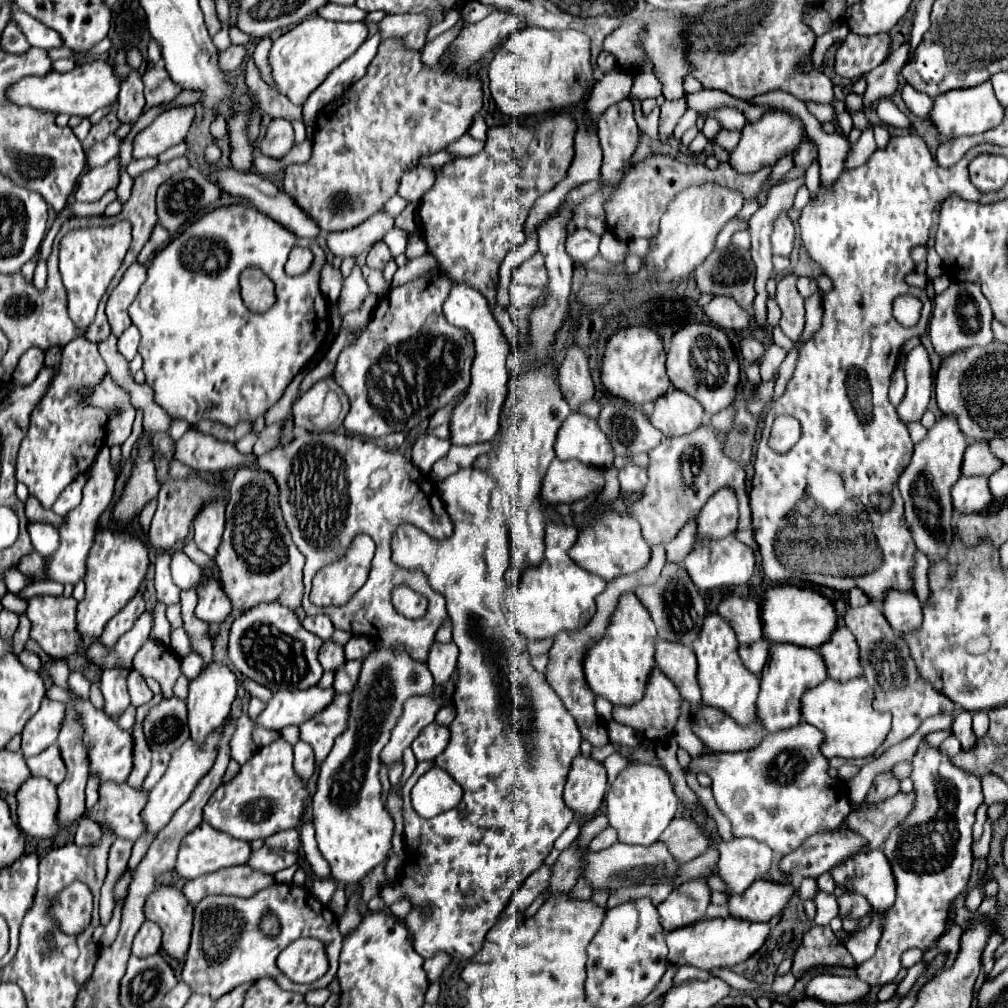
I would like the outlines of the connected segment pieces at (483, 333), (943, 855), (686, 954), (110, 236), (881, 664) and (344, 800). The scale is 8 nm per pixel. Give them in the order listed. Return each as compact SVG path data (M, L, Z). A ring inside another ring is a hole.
M456 284L450 292L450 296L444 302L444 314L446 320L454 326L466 328L474 342L476 342L476 358L472 364L472 386L464 400L454 408L450 430L452 430L452 444L480 444L480 442L492 442L496 438L496 432L500 428L500 414L502 404L508 394L508 372L506 372L506 356L510 352L510 346L506 344L502 330L498 328L496 320L490 314L490 308L480 292L476 292L470 286Z
M920 742L918 752L914 756L914 770L912 770L912 780L914 780L914 790L916 790L916 808L912 814L890 832L888 840L884 842L884 852L894 868L894 878L896 878L896 902L888 910L886 916L886 928L882 932L882 938L878 942L878 950L874 958L858 964L856 974L860 980L868 982L870 986L884 986L896 980L900 972L900 956L902 952L910 948L922 948L928 950L934 946L934 942L944 934L946 930L946 918L948 918L948 908L954 902L956 896L960 896L968 884L970 870L972 870L972 826L976 820L976 810L984 802L982 796L982 784L976 776L954 768L950 764L948 756L942 756L938 748L932 748L924 742Z
M726 916L726 918L706 918L686 926L678 928L674 932L666 934L666 942L670 948L668 962L682 966L690 964L702 970L712 970L712 968L722 968L722 966L734 966L744 960L748 960L754 952L762 948L770 934L770 924L768 922L748 922L736 916Z
M116 222L114 226L98 226L86 230L72 230L60 242L60 272L66 286L68 313L78 330L86 330L94 322L100 296L106 292L114 274L118 272L124 254L130 246L130 222Z
M868 602L858 608L848 608L844 614L844 622L846 622L846 628L850 628L850 632L856 636L856 642L860 648L860 664L864 668L864 678L874 688L874 710L892 714L892 730L886 736L886 740L880 744L878 752L874 752L874 756L866 756L862 760L838 758L838 766L850 764L850 762L870 762L878 758L888 746L910 738L918 730L924 718L942 714L942 712L950 714L954 710L954 704L950 698L942 696L940 692L934 692L934 688L930 688L930 684L926 684L922 676L918 676L918 668L914 664L914 658L910 656L910 648L906 640L902 638L900 632L894 632L890 628L878 604Z
M378 650L362 662L360 682L352 692L348 730L336 740L332 752L322 762L318 786L312 796L316 842L324 860L330 864L332 878L340 884L362 884L388 858L394 820L382 802L382 784L378 778L380 752L402 714L404 700L428 694L432 686L434 680L428 666L414 662L404 652L390 654Z

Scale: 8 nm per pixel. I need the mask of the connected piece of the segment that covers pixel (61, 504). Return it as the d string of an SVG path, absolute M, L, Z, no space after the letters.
M78 476L78 480L74 480L74 484L68 484L66 490L58 496L58 500L52 506L52 512L66 516L66 512L70 512L70 508L76 508L82 500L82 488L86 486L88 478L86 476Z

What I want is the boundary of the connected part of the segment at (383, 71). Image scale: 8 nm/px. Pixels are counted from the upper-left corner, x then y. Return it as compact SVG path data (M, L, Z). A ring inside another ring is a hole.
M382 40L380 46L378 46L378 52L376 56L372 58L372 62L368 64L368 70L366 74L356 80L348 90L344 90L344 94L340 98L336 98L334 102L326 104L318 116L316 116L316 124L314 124L314 140L312 140L312 156L306 164L294 164L294 166L288 166L284 170L284 192L318 224L320 230L324 232L342 232L342 230L350 230L358 224L362 224L364 220L368 220L372 214L376 214L378 210L384 208L386 200L390 200L390 196L396 194L398 190L398 184L404 176L404 172L408 172L410 168L416 168L420 164L420 158L424 156L430 156L442 148L446 148L448 144L452 144L454 140L458 140L460 136L464 136L474 118L478 116L482 108L482 80L480 76L472 76L472 74L464 74L464 72L458 72L458 70L452 70L452 68L446 68L442 62L434 64L434 66L426 66L422 62L422 52L410 52L406 48L402 48L402 44L398 44L398 40Z

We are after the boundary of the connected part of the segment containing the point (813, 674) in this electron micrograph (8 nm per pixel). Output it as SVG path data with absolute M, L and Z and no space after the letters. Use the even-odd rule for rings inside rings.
M772 644L760 676L760 696L756 702L758 722L768 732L792 728L800 722L800 698L808 688L818 686L828 678L822 656L814 648L800 648L794 644Z

